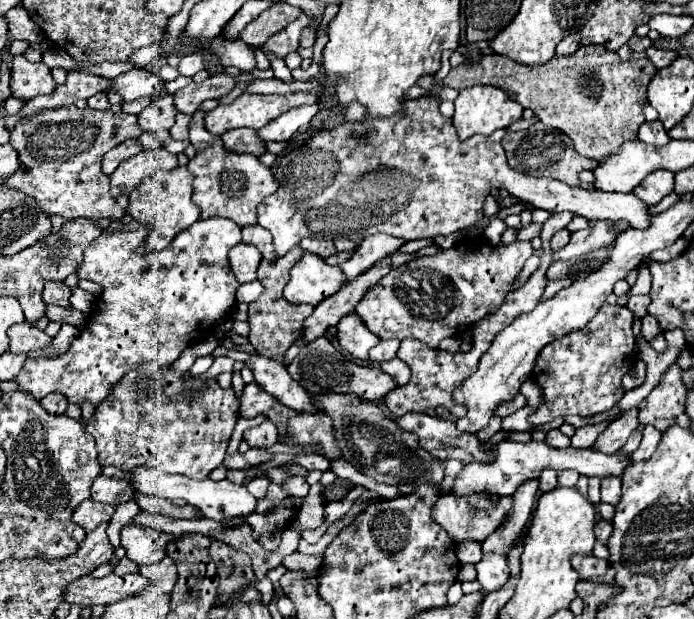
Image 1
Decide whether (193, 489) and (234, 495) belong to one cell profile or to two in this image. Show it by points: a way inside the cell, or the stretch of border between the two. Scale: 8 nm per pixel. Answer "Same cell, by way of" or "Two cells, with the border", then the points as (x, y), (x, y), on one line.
Same cell, by way of (214, 496)

